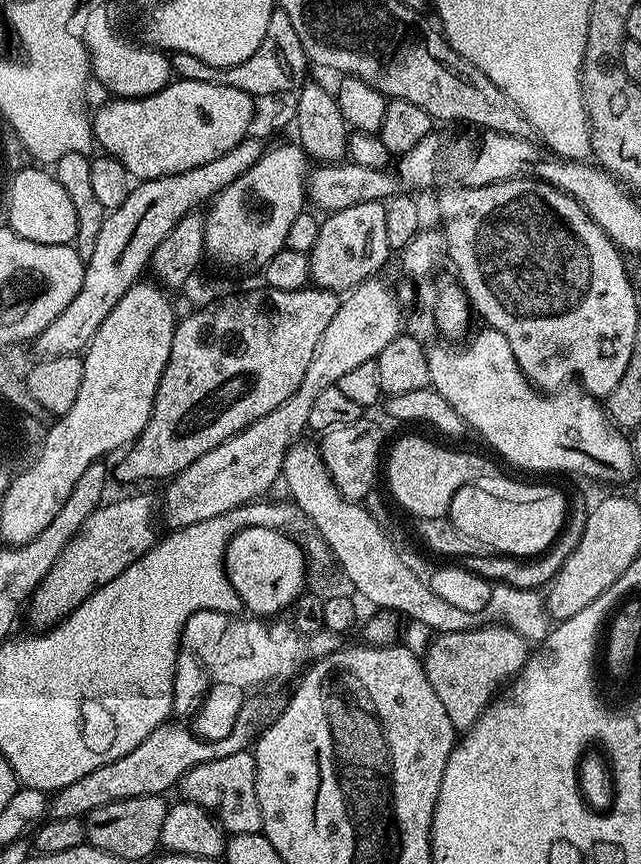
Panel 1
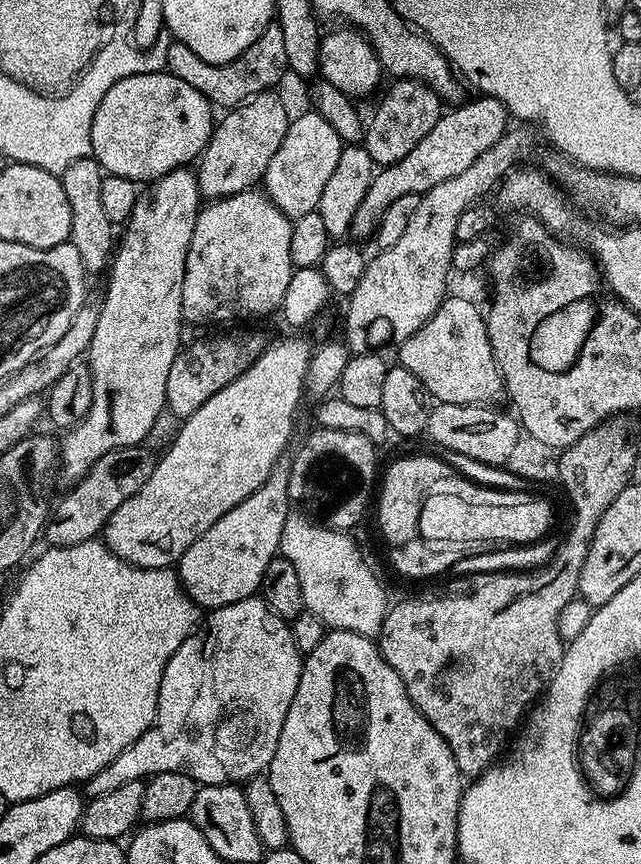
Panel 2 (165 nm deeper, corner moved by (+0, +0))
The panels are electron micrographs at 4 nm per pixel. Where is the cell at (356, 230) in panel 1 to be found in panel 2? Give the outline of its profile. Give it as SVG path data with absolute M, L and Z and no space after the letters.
M481 95L480 100L472 100L469 104L459 103L457 106L443 113L440 121L398 162L381 167L372 177L369 189L362 198L357 212L353 216L351 235L375 237L376 227L380 224L382 214L390 206L390 202L396 202L403 196L415 196L430 191L436 183L444 182L448 178L454 178L466 170L480 154L485 153L494 146L502 137L505 129L510 124L510 113L500 100L492 96Z

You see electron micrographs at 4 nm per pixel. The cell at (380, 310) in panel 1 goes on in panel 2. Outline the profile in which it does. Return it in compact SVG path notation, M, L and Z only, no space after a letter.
M516 124L505 129L504 134L494 146L480 154L466 170L448 178L444 182L436 183L430 191L420 196L418 207L406 226L405 233L398 238L394 245L381 249L376 256L369 259L364 267L363 276L358 286L347 297L346 326L344 328L345 343L353 353L367 352L379 349L393 338L393 343L399 344L417 332L425 322L437 312L438 306L446 298L447 285L453 269L453 252L457 244L456 232L459 218L474 203L488 195L499 185L504 176L513 171L519 162L524 162L536 140L535 127L529 124Z

